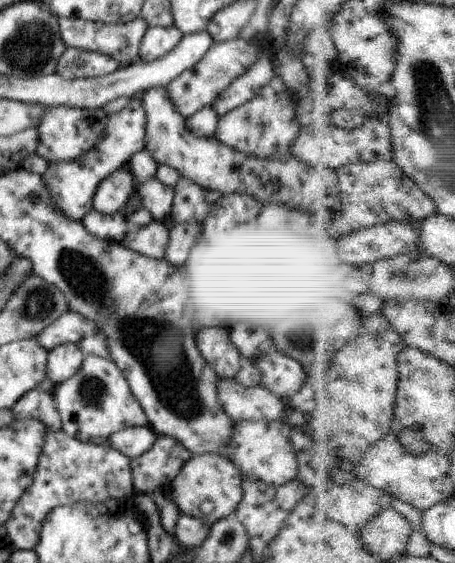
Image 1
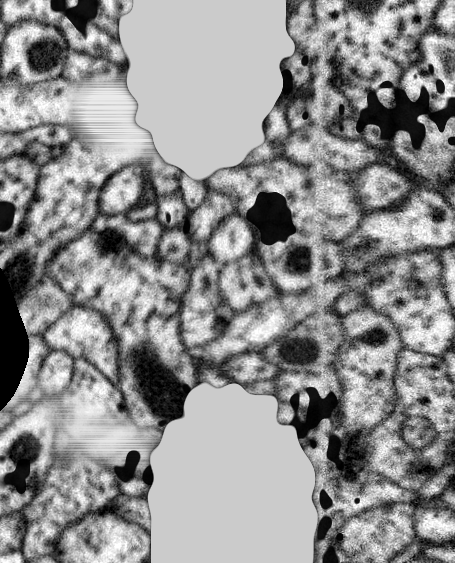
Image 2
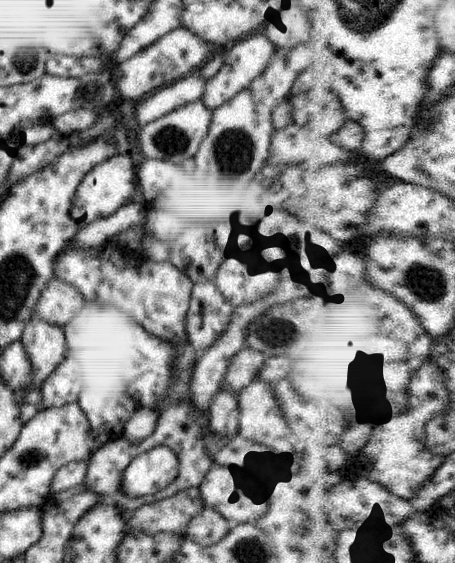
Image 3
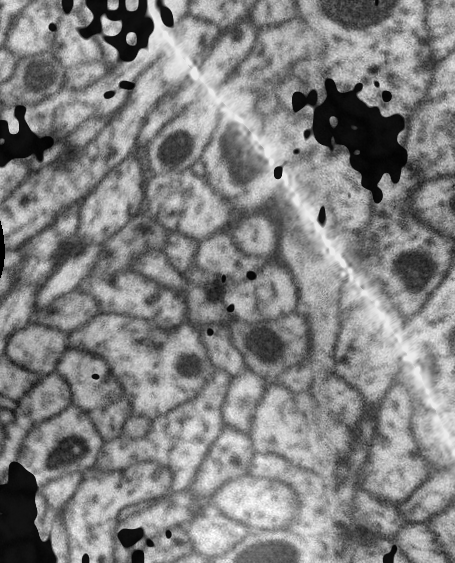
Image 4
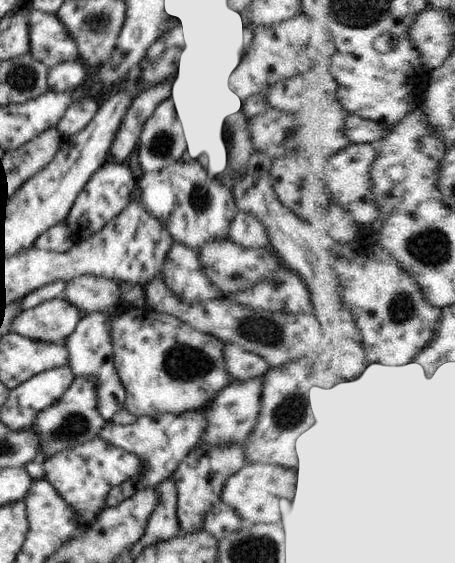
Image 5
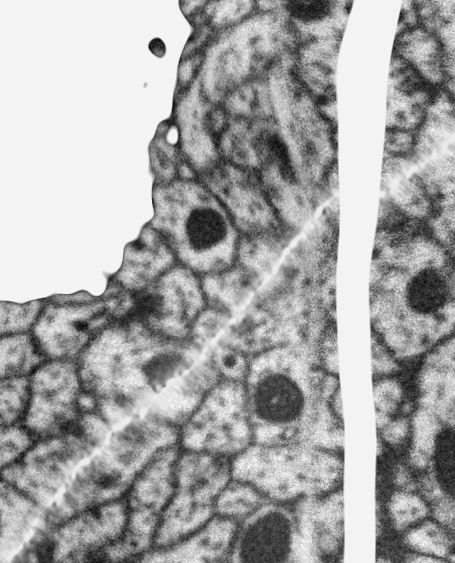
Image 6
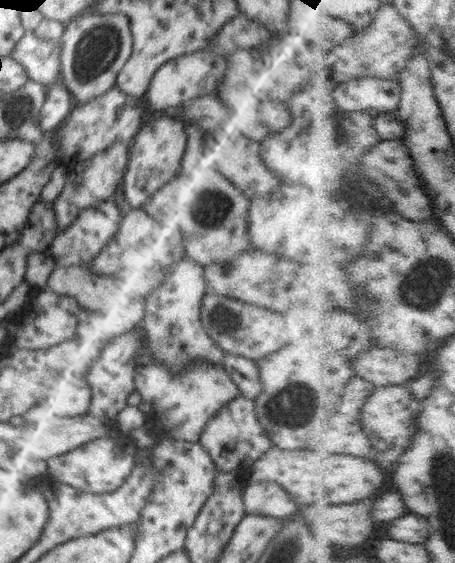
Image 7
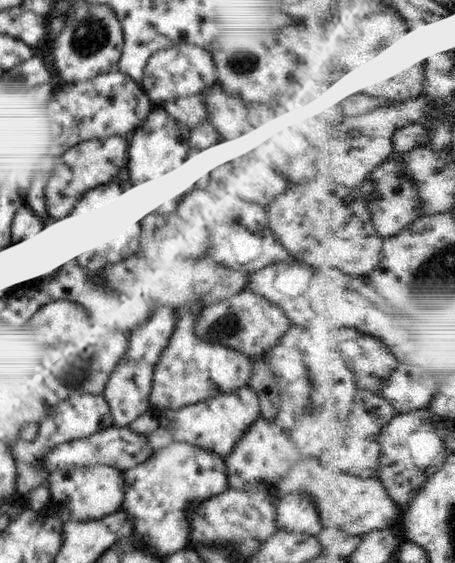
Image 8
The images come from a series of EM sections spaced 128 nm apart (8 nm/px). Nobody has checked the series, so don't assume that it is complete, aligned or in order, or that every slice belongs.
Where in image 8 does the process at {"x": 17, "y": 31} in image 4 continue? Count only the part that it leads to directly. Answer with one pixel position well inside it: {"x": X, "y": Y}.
{"x": 5, "y": 53}

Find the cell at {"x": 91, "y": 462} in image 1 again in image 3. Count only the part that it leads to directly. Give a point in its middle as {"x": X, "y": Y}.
{"x": 61, "y": 512}

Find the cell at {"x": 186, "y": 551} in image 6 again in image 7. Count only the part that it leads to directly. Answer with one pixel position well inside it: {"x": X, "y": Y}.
{"x": 251, "y": 538}

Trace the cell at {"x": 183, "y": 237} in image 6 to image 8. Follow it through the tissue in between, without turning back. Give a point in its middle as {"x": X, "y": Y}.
{"x": 241, "y": 238}

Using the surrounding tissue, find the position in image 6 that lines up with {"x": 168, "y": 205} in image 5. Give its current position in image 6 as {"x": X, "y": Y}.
{"x": 165, "y": 219}

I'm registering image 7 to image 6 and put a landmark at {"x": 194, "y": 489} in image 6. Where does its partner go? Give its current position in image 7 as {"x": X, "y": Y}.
{"x": 211, "y": 496}

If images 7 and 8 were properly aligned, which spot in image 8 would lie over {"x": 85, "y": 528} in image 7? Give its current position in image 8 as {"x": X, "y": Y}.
{"x": 88, "y": 551}

